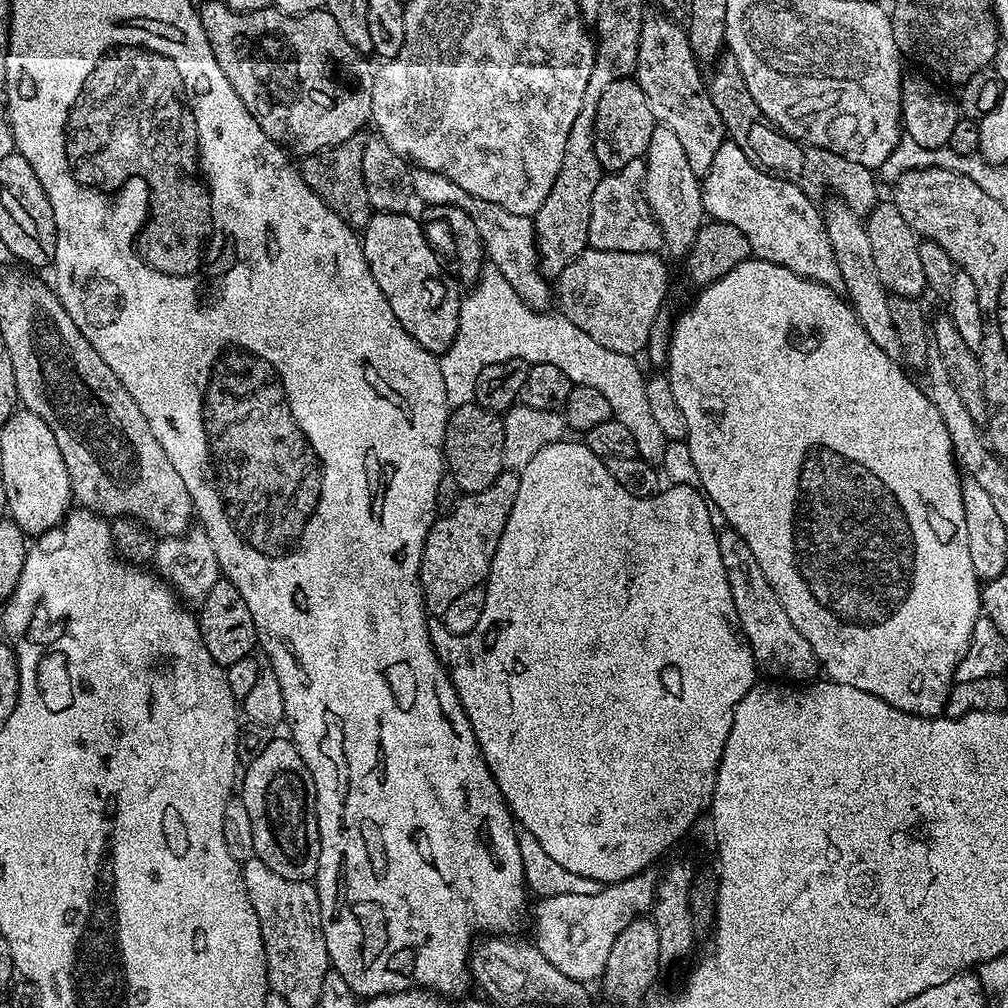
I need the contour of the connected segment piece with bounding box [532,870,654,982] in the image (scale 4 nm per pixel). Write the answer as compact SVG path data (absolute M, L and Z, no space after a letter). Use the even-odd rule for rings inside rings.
M651 871L639 872L636 876L626 878L617 884L610 884L601 887L598 894L554 894L537 899L534 904L536 917L532 920L532 932L535 946L542 952L557 970L562 970L568 978L589 982L588 980L599 981L606 970L606 962L610 958L610 949L614 941L630 922L643 917L651 909L654 899L654 876Z

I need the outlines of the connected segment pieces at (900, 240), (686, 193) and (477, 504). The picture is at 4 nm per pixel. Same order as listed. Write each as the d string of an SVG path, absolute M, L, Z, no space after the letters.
M877 202L866 216L866 227L870 238L870 251L874 254L874 270L878 272L878 278L886 291L894 296L923 297L928 283L918 255L920 240L906 222L906 218L902 218L902 210L898 210L895 202Z
M657 126L654 134L650 134L646 163L648 170L644 192L647 194L650 210L662 230L664 248L672 251L677 258L683 257L691 248L696 231L706 220L700 193L701 177L690 170L690 162L686 162L686 150L682 150L682 142L676 137L674 130L663 126Z
M503 470L481 492L461 495L451 512L432 523L430 534L424 539L420 563L424 610L429 617L442 618L464 591L479 588L487 581L494 550L498 550L502 530L506 530L506 518L514 510L514 498L518 498L519 481L515 471Z

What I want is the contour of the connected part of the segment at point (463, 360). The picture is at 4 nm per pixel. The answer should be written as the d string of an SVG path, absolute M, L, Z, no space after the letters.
M485 263L471 288L472 293L469 296L467 293L460 302L458 334L447 352L439 357L446 398L452 408L475 401L478 374L491 364L525 360L530 366L558 366L571 384L590 386L607 399L613 417L634 434L636 454L641 460L653 466L662 464L669 439L650 410L646 373L636 365L636 356L606 350L606 346L594 342L586 330L578 330L562 314L551 316L551 311L531 308L490 263Z

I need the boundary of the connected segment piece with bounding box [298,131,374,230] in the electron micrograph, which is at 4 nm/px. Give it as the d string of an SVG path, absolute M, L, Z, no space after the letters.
M367 131L359 132L338 146L303 157L298 164L306 186L310 186L310 190L314 190L314 194L318 194L318 198L322 198L322 202L326 202L326 206L330 206L330 210L334 210L334 214L354 230L363 230L374 214L362 178L362 153L366 150L368 138Z

